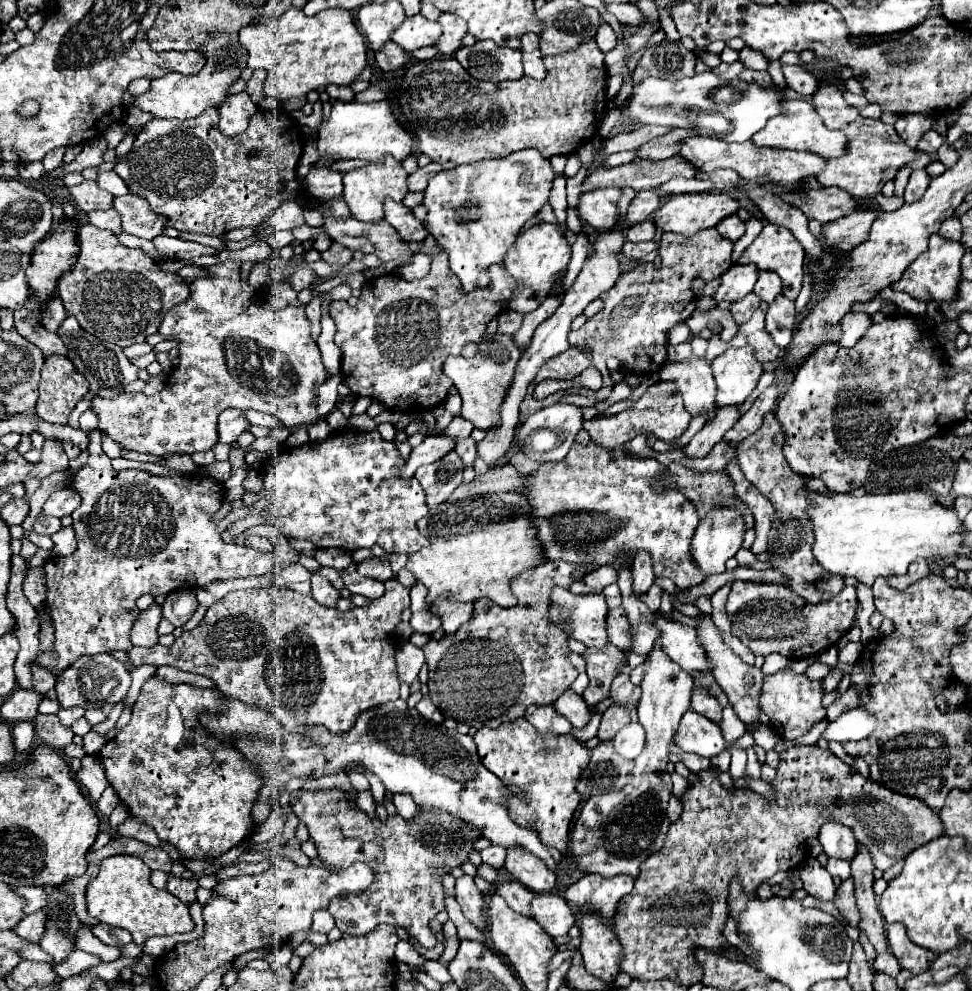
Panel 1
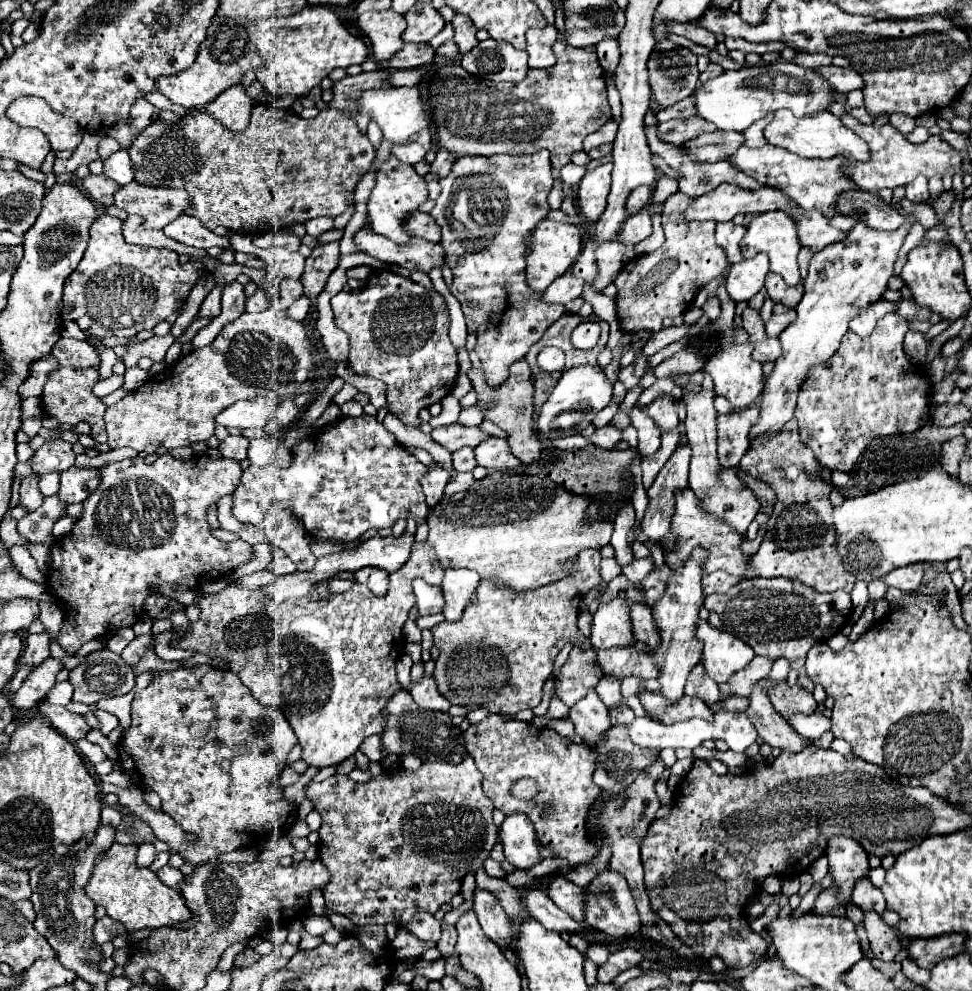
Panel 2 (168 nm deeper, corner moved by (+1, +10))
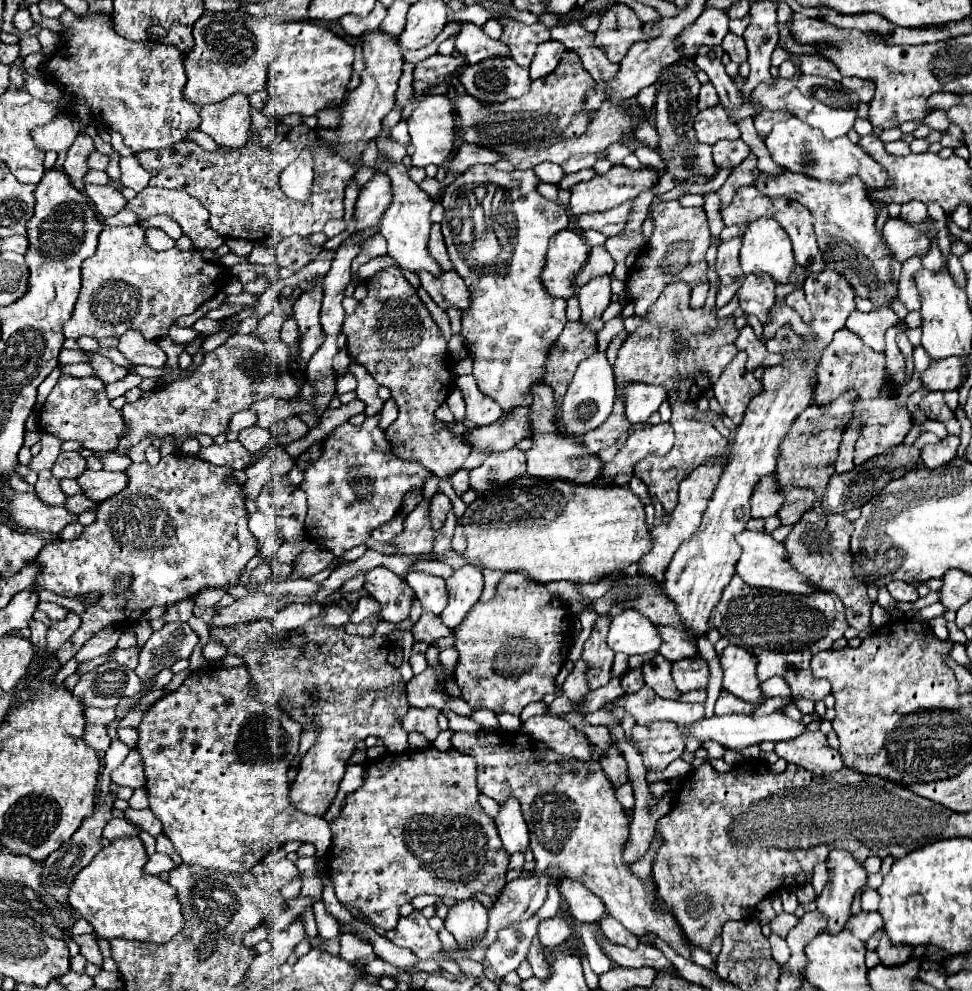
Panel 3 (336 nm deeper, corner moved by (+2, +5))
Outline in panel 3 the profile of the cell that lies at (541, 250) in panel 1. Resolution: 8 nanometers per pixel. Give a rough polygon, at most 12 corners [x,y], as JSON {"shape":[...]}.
{"shape":[[572,230],[552,236],[542,272],[556,298],[576,296],[590,246]]}

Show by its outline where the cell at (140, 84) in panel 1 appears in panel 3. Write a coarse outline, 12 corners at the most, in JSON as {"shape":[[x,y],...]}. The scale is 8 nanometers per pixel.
{"shape":[[248,96],[204,106],[200,130],[224,148],[250,138]]}

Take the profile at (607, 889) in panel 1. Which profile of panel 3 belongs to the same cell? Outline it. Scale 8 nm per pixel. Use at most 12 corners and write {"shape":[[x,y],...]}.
{"shape":[[602,916],[602,928],[612,944],[638,948],[640,940],[618,920]]}

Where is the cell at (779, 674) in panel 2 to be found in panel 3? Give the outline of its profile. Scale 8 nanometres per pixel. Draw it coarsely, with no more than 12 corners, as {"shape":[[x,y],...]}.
{"shape":[[722,690],[716,702],[716,716],[752,714],[752,704]]}

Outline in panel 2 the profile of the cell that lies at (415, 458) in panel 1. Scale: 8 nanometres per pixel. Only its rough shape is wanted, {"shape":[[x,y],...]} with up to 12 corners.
{"shape":[[461,425],[435,427],[431,439],[449,451],[477,447],[489,433]]}

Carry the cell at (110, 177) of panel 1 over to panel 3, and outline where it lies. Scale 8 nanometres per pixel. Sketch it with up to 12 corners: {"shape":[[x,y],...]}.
{"shape":[[122,156],[122,184],[134,192],[148,186],[148,172],[136,156]]}

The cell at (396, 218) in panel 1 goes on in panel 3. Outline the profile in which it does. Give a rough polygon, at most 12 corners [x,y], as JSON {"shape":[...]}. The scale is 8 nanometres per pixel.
{"shape":[[440,224],[432,226],[428,252],[442,270],[454,270]]}

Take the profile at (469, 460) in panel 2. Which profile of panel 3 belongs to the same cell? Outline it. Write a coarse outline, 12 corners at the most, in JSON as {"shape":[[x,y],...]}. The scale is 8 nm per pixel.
{"shape":[[458,470],[450,484],[458,496],[468,490],[468,472]]}

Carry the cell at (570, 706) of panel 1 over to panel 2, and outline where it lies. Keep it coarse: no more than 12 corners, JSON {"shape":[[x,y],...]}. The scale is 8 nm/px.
{"shape":[[593,689],[569,719],[587,745],[611,727],[609,709]]}

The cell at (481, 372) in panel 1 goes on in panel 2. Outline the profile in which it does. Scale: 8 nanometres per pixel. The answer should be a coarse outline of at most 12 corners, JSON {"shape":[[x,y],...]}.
{"shape":[[525,359],[509,367],[501,387],[485,373],[467,375],[483,417],[507,431],[511,453],[539,461],[533,387]]}

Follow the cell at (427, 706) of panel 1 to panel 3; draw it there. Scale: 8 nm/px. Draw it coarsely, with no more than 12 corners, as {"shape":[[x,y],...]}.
{"shape":[[430,666],[406,684],[410,706],[450,708],[470,716],[474,708],[440,690]]}

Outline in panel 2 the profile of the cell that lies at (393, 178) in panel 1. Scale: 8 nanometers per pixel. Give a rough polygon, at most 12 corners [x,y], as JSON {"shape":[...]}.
{"shape":[[395,157],[379,163],[369,223],[407,243],[403,219],[427,199],[425,179]]}

